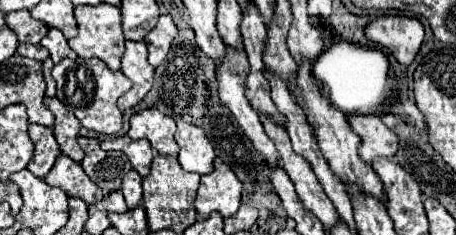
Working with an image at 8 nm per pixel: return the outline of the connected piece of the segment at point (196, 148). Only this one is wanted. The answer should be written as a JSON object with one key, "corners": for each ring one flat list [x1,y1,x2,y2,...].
{"corners":[[178,121,176,143,180,147,178,161,180,161,182,169,194,171,194,173,200,173,200,175,212,173,212,169,214,169,214,165,212,165,214,149,212,149,208,137,204,135,204,131,200,127]]}

